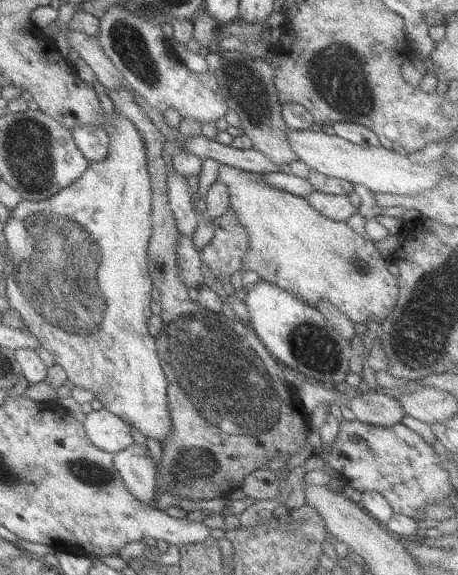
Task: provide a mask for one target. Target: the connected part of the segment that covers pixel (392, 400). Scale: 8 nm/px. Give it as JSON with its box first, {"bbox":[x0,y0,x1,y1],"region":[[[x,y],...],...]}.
{"bbox":[347,390,406,428],"region":[[[371,390],[359,392],[347,402],[347,407],[355,414],[356,421],[383,428],[401,423],[406,415],[395,397]]]}

